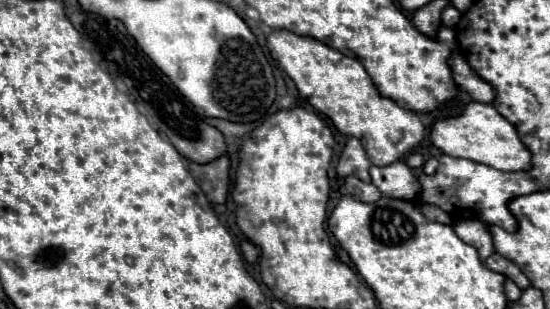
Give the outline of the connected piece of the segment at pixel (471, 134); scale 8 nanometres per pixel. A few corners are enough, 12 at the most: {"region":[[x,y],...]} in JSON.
{"region":[[471,101],[431,125],[451,157],[525,171],[531,153],[493,105]]}

